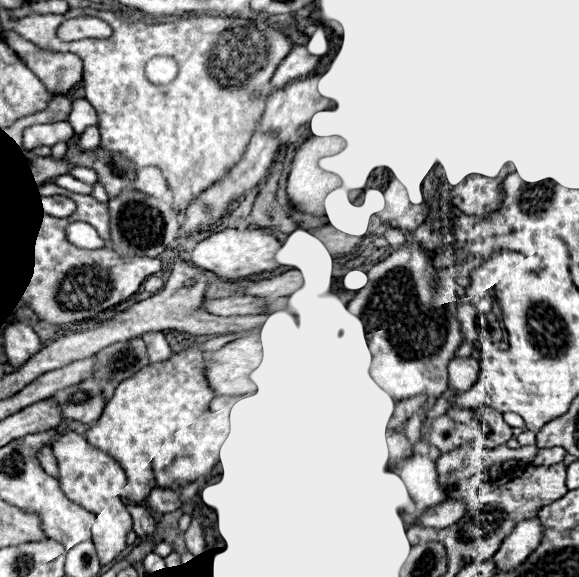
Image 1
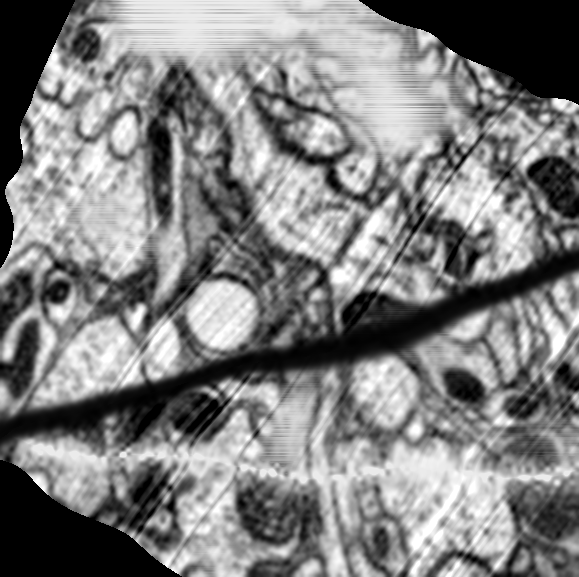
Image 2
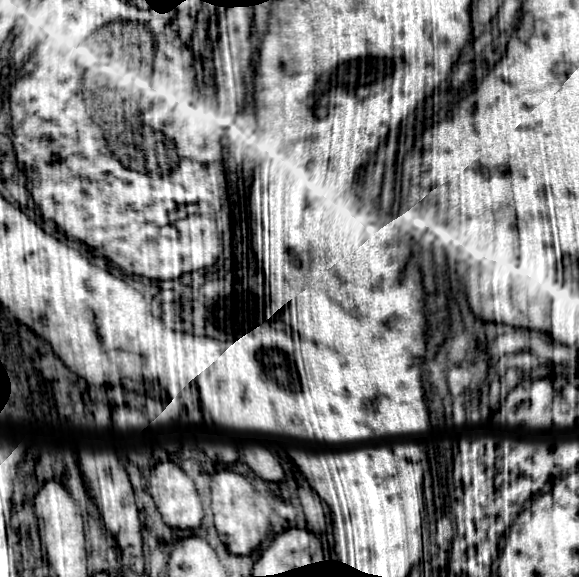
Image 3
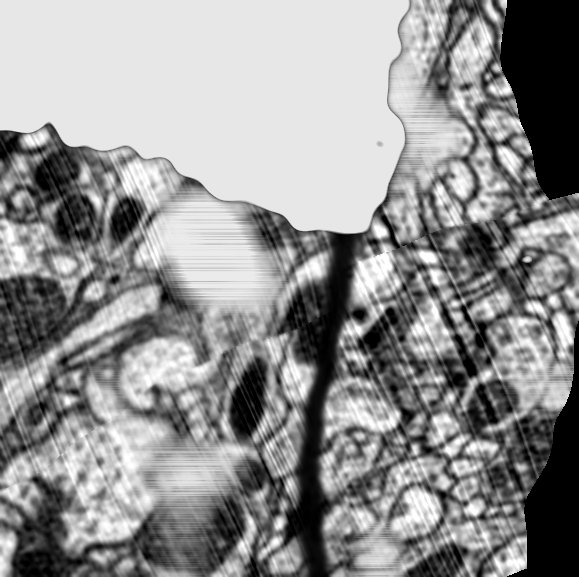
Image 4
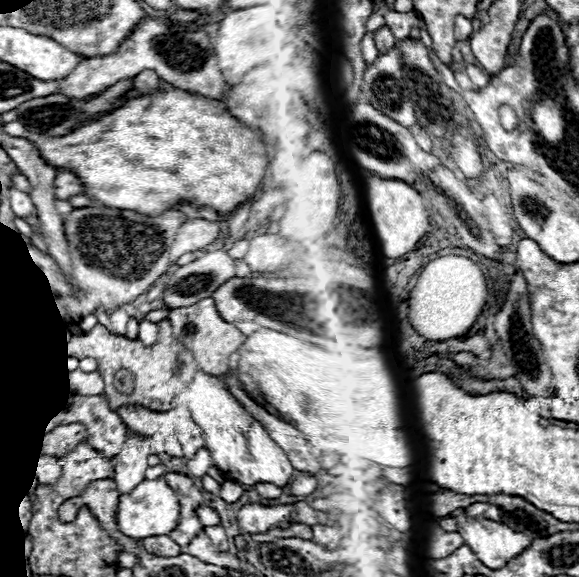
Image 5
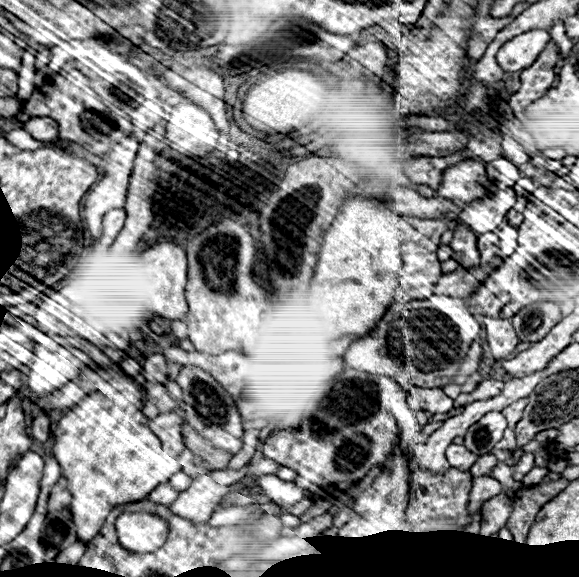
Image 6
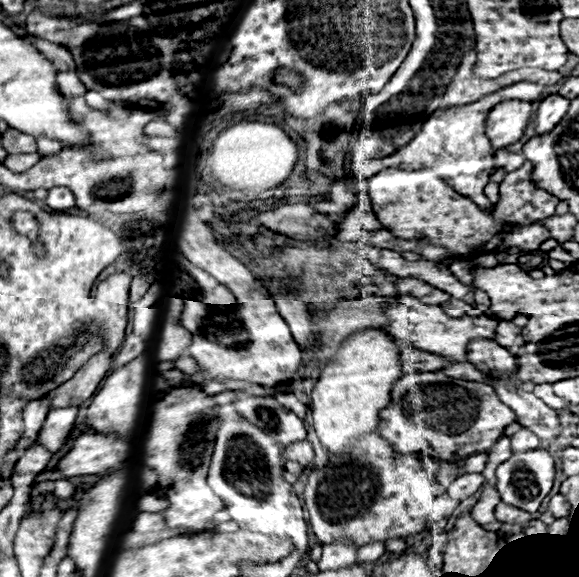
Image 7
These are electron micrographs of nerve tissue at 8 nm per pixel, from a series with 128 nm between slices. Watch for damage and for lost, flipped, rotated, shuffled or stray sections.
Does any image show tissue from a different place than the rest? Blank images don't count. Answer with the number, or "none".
3

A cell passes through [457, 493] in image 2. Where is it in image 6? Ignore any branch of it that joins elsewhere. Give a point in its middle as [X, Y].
[112, 448]

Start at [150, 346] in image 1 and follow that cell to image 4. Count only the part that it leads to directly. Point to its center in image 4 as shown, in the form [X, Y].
[110, 410]

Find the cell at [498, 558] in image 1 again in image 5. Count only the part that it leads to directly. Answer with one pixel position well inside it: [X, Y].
[148, 511]

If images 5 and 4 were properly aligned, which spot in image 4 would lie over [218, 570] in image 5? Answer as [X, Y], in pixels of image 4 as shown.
[499, 452]

